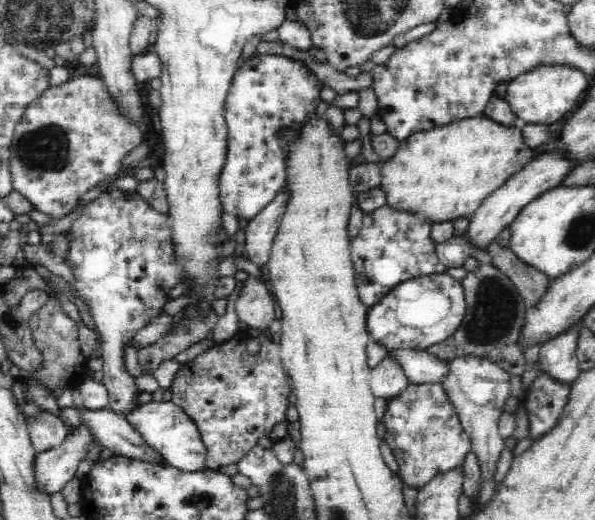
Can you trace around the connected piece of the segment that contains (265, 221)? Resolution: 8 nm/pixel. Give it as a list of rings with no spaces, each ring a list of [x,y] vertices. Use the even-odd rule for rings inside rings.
[[[282,189],[255,218],[252,218],[245,231],[245,258],[259,268],[268,265],[273,239],[277,234],[288,194]]]

